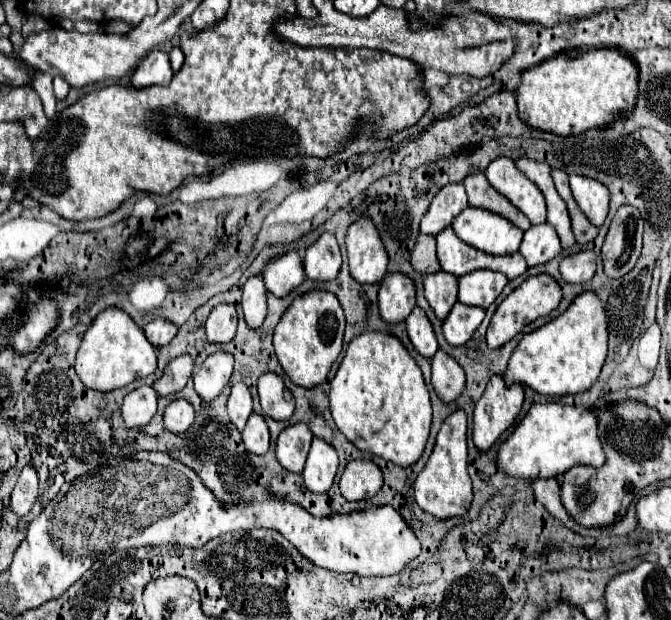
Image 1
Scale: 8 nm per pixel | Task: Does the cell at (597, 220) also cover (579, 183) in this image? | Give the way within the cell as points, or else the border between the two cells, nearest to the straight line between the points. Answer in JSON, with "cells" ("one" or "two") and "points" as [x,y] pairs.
{"cells":"one","points":[[595,205]]}

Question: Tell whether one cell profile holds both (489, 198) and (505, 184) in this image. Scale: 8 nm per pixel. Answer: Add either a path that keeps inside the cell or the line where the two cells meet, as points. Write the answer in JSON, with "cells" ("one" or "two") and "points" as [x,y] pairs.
{"cells":"two","points":[[484,172],[487,181],[503,197],[506,197],[517,207],[521,213],[524,213],[532,225]]}

